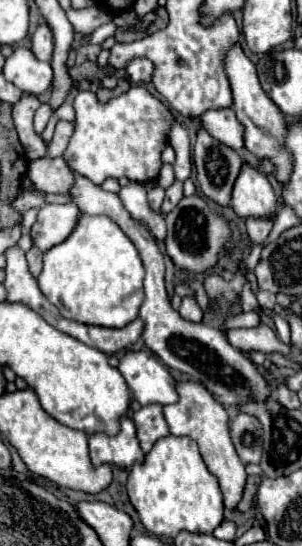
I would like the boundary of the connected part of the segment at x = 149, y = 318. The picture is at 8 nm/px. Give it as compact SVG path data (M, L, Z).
M75 174L75 186L71 188L73 202L81 208L83 214L105 214L109 216L127 236L129 240L137 246L143 266L145 266L145 302L141 306L139 316L145 320L145 332L143 332L143 342L145 346L161 358L163 364L167 364L173 370L179 370L183 374L189 374L191 380L203 384L221 404L231 404L235 406L239 400L267 400L271 396L271 388L267 380L255 370L255 366L243 356L241 350L233 348L225 334L217 328L205 326L205 324L195 324L183 320L169 302L163 274L165 274L165 264L163 264L163 254L157 246L157 240L149 234L149 230L135 218L129 216L129 212L123 208L121 200L113 192L101 190L97 184L87 180L85 176Z

